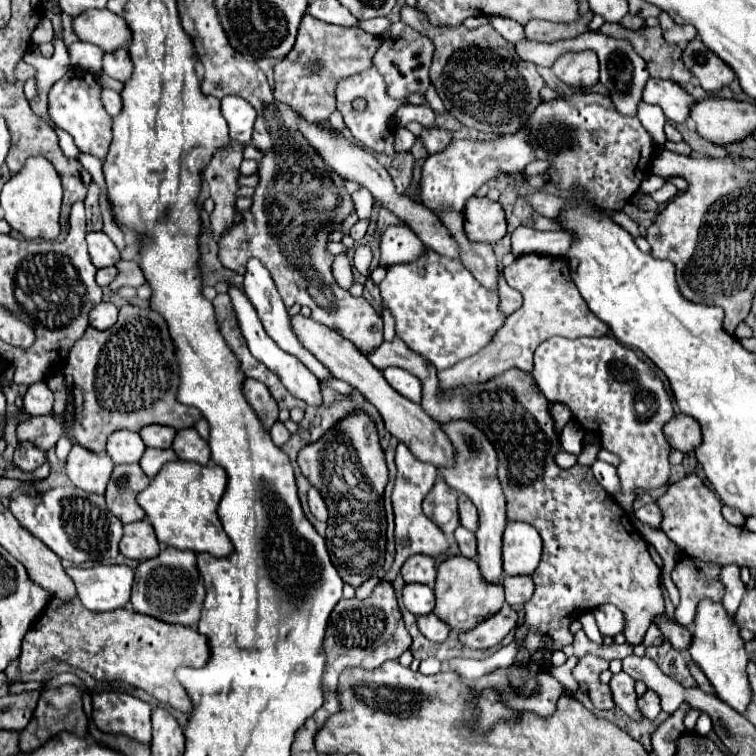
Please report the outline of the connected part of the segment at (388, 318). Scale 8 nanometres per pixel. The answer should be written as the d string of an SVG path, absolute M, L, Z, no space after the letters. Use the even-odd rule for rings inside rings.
M382 306L382 320L384 320L384 340L392 340L396 334L394 334L394 318L392 318L392 312L388 312L384 306Z

